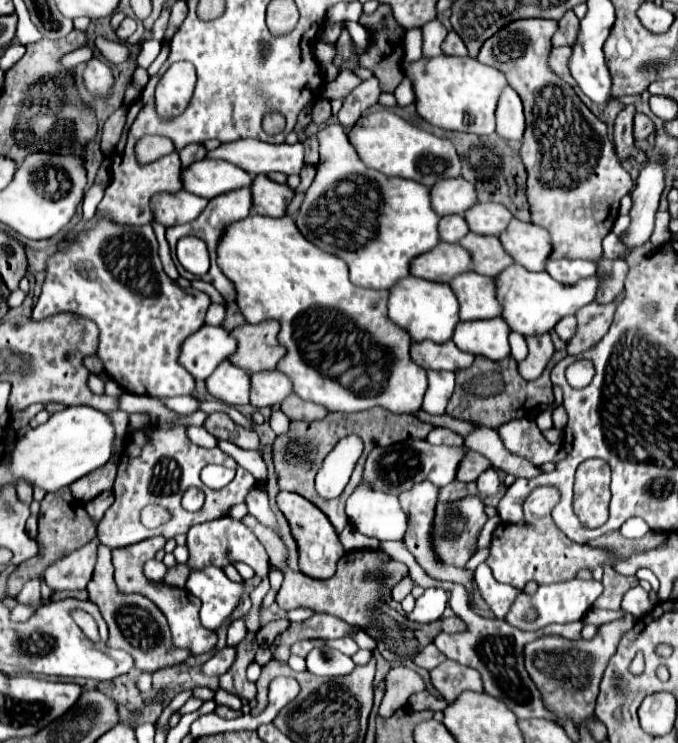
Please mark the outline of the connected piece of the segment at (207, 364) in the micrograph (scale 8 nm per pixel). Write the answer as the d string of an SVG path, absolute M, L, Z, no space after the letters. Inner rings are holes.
M203 326L197 330L187 342L183 342L183 350L179 362L189 370L195 380L207 380L213 370L229 360L237 350L237 340L223 326Z

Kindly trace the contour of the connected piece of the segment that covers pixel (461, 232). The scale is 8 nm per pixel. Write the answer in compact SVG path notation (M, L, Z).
M447 216L447 218L441 218L439 222L439 236L445 240L445 242L459 242L463 236L469 234L469 224L465 222L463 216Z

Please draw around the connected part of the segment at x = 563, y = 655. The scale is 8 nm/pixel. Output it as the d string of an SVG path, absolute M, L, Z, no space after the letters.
M625 614L625 618L603 624L593 640L567 640L561 636L541 636L533 642L529 642L523 650L525 656L525 668L531 676L531 680L539 686L539 692L543 694L543 700L547 702L547 708L555 710L559 714L559 724L567 716L573 718L575 724L581 720L587 720L593 714L595 698L599 694L599 682L603 678L603 672L611 660L611 656L617 650L617 644L621 636L635 626L635 616Z

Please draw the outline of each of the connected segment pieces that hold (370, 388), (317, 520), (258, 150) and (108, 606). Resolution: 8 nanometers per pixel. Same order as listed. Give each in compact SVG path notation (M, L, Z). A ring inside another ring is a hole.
M253 214L251 218L245 218L245 222L237 222L223 236L223 242L219 244L219 250L217 250L217 262L219 262L219 268L223 270L223 274L227 274L227 278L231 278L231 282L235 284L235 288L237 288L237 304L239 304L239 310L243 312L243 316L247 318L247 322L279 320L279 324L281 324L279 342L287 348L287 354L279 360L277 370L281 370L283 374L287 374L291 378L295 394L299 394L303 400L311 400L315 404L321 404L329 412L361 412L361 410L367 410L367 408L373 408L373 406L381 406L381 408L385 408L385 410L389 410L393 414L415 414L415 412L419 412L419 408L423 404L423 394L428 388L427 370L413 362L413 358L409 354L409 350L411 350L409 334L387 318L387 290L369 290L369 288L353 286L349 282L347 264L339 256L333 256L333 254L317 248L309 240L305 240L305 236L295 226L293 218L283 216L283 218L275 220L275 218Z
M293 492L277 494L277 504L279 504L279 510L287 516L287 520L291 524L291 532L299 544L299 570L311 578L319 578L319 580L331 578L331 574L335 574L337 560L345 554L345 548L335 532L335 528L331 526L329 518L317 506L313 506L309 500L305 500L299 494L293 494Z
M239 140L221 144L217 150L207 152L207 158L227 160L249 174L269 174L269 172L283 172L283 174L299 174L305 160L305 148L301 142L295 144L269 144L261 140Z
M103 544L99 546L95 572L91 582L87 584L87 592L89 592L89 600L99 606L99 612L109 626L109 646L129 652L135 658L135 668L145 672L157 672L165 666L183 662L191 656L191 654L183 654L181 650L171 650L171 632L167 620L163 618L163 612L153 602L149 602L149 598L143 598L141 594L119 592L113 580L111 550L107 550Z

